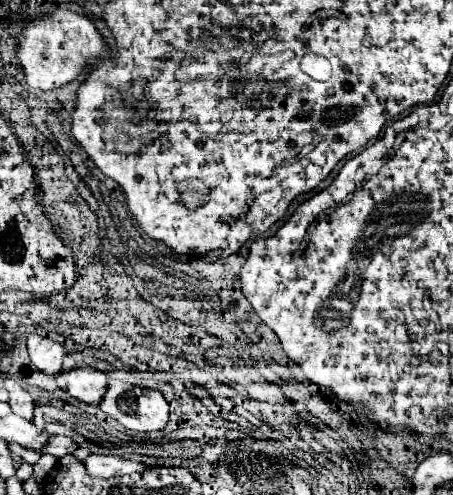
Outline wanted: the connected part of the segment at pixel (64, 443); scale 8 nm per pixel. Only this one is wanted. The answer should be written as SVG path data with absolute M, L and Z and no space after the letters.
M51 437L51 441L47 443L47 449L43 449L43 453L49 453L53 457L63 457L67 453L73 453L77 449L77 443L69 437Z

